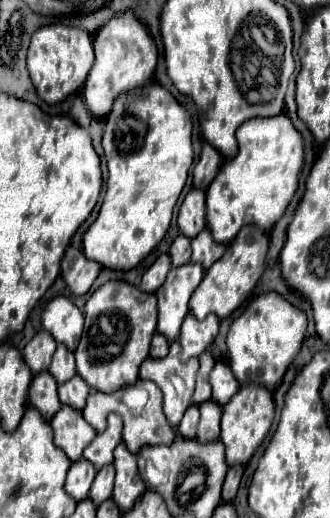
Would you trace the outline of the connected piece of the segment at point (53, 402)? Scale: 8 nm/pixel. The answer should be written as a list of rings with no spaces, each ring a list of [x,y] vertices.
[[[49,373],[35,375],[31,387],[29,387],[29,403],[43,413],[45,421],[51,421],[51,417],[61,409],[61,401],[57,397],[57,383]]]

